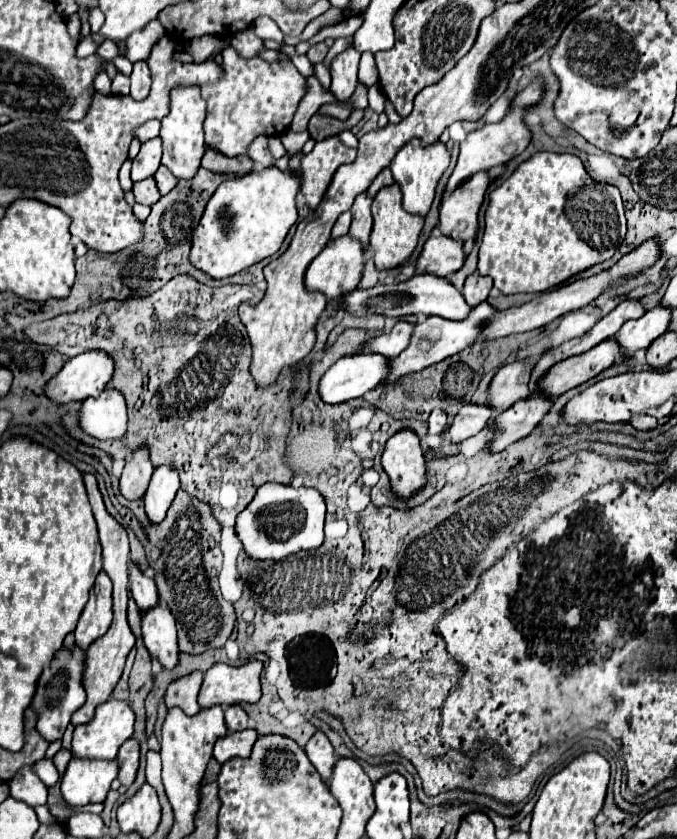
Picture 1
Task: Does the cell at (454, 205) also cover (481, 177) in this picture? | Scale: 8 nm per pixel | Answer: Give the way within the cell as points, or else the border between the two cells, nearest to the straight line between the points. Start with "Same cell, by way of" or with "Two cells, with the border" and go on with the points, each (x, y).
Same cell, by way of (465, 192)

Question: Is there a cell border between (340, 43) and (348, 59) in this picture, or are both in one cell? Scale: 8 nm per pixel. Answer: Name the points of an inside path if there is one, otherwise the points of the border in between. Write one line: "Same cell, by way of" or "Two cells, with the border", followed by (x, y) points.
Two cells, with the border (329, 68), (333, 58), (343, 50), (346, 50), (350, 43)

